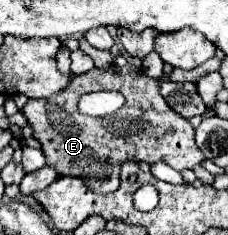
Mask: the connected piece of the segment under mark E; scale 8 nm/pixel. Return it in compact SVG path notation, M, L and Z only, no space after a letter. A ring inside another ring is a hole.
M132 64L108 68L94 68L82 76L72 78L72 86L56 98L32 98L22 108L28 124L34 130L34 138L40 140L46 164L54 166L62 176L78 176L96 194L108 194L120 184L120 164L126 160L136 162L166 162L174 170L194 168L202 162L204 154L194 142L192 124L174 112L160 96L158 78L150 78L142 68ZM116 90L126 98L126 104L108 116L82 116L78 112L78 98L86 92Z

